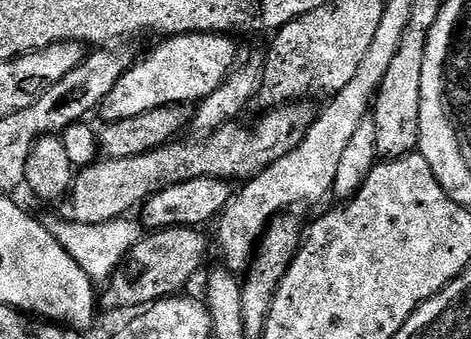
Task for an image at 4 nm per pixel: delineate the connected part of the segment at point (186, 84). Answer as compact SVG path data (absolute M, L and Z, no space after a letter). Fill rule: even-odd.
M205 33L202 35L174 35L163 40L161 47L156 47L148 56L132 64L131 69L120 78L118 85L110 89L102 104L104 123L122 121L126 117L138 117L138 113L150 113L150 109L168 107L172 103L185 105L199 104L201 99L210 97L218 85L237 66L235 38L224 33Z

